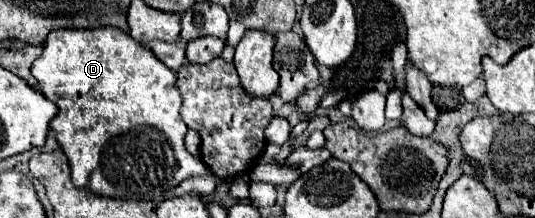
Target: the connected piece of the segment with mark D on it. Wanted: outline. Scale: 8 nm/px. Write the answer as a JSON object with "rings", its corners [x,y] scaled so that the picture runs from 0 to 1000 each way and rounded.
{"rings":[[[191,119],[168,138],[93,147],[82,239],[60,294],[60,339],[67,349],[79,431],[108,486],[108,523],[93,578],[127,716],[142,862],[164,853],[191,899],[299,927],[303,890],[325,872],[348,817],[396,807],[393,771],[385,771],[385,752],[359,716],[344,670],[344,615],[351,587],[336,532],[340,440],[329,404],[329,339],[224,128]]]}

